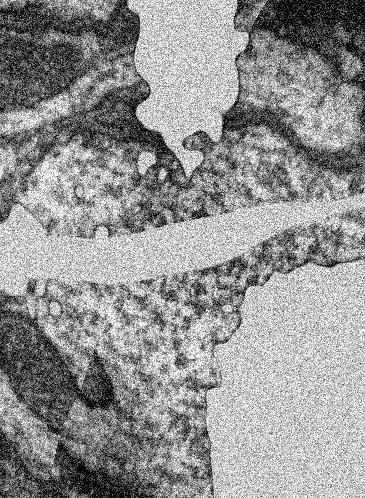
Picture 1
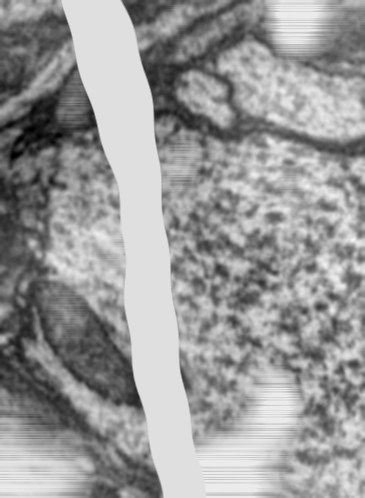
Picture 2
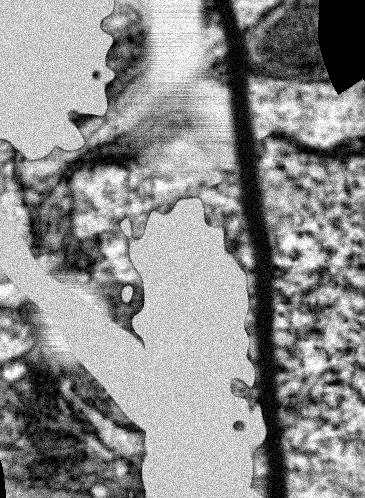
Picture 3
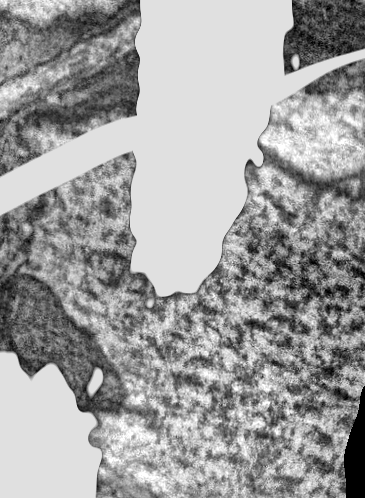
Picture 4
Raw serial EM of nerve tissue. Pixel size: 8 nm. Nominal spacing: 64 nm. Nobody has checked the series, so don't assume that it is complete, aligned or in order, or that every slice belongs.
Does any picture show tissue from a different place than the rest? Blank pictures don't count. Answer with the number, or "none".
none

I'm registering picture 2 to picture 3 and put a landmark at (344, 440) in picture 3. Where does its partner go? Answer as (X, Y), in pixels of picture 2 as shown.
(364, 459)

